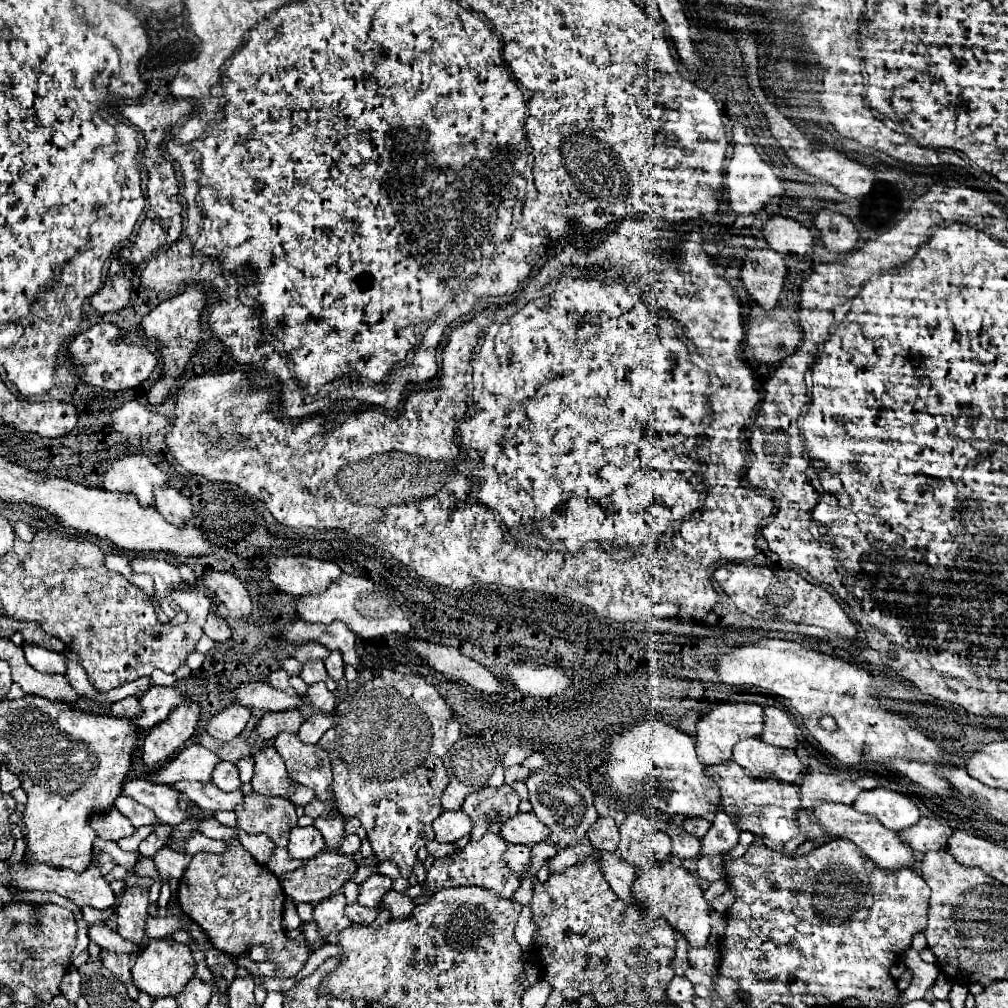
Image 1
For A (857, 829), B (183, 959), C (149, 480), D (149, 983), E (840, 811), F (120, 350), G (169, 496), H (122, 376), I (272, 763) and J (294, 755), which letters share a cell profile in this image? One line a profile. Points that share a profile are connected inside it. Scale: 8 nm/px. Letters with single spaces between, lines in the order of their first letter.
A E
B D
C
F H
G
I
J

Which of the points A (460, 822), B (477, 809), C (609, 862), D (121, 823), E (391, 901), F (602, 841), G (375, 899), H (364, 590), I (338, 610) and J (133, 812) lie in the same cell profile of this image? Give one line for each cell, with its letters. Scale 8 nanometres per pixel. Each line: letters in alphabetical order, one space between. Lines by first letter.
A
B
C
D
E
F
G
H I
J

